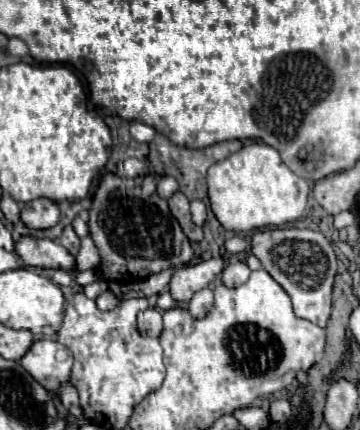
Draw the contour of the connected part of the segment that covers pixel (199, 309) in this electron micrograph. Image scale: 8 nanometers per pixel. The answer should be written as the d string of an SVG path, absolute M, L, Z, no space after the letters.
M204 288L192 296L188 312L192 314L192 318L204 318L210 312L212 304L214 304L214 292L210 288Z

